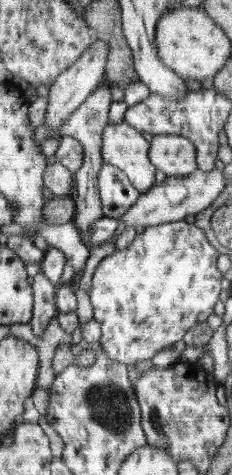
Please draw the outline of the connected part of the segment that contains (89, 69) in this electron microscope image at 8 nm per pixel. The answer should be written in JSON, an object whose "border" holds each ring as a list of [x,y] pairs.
{"border":[[[97,39],[91,47],[87,47],[87,51],[79,57],[78,61],[54,79],[49,88],[49,104],[44,123],[47,125],[47,131],[51,131],[51,135],[59,136],[59,127],[63,126],[63,121],[93,93],[93,90],[99,88],[99,84],[103,83],[108,52],[109,43]]]}

